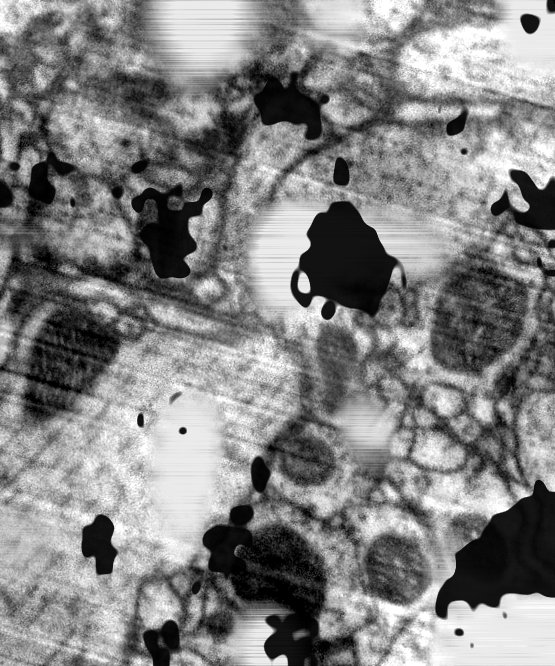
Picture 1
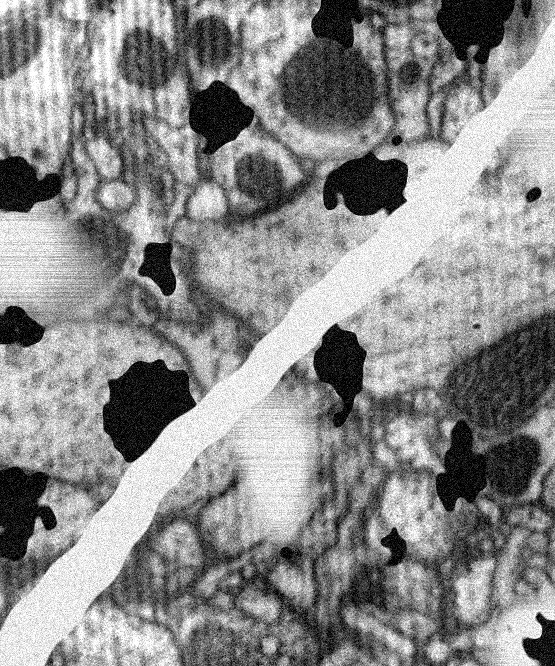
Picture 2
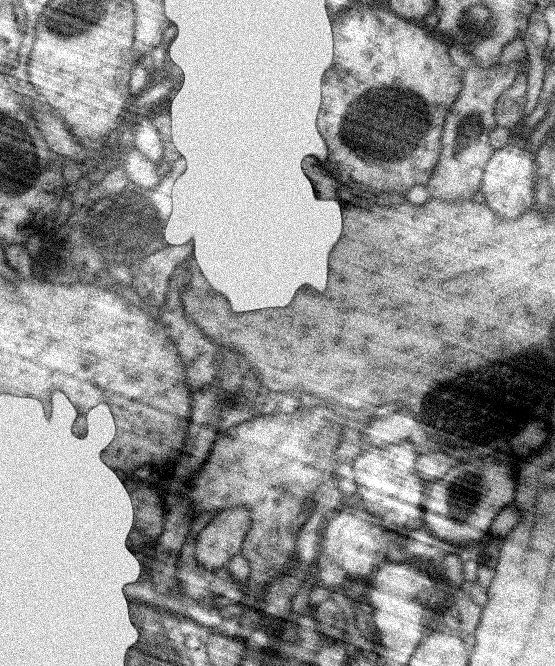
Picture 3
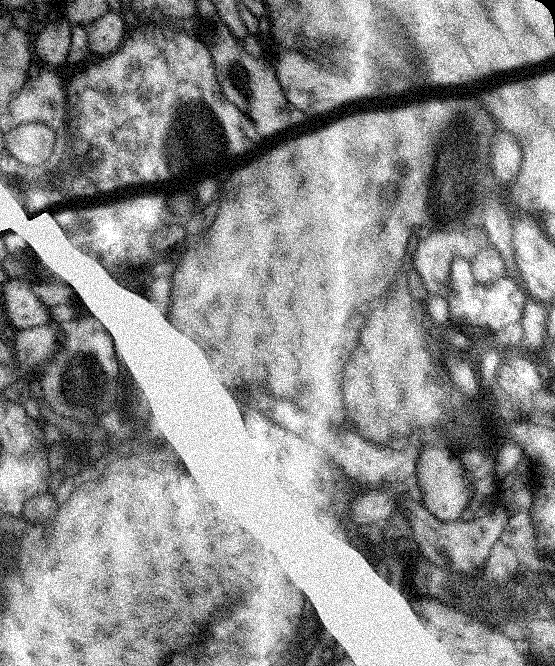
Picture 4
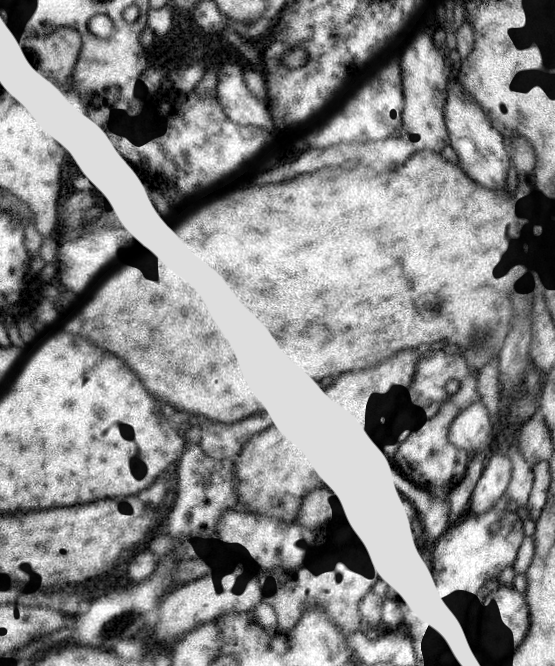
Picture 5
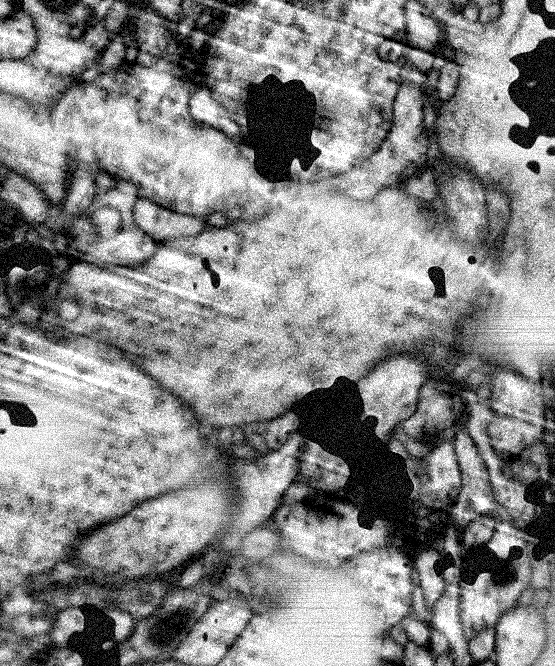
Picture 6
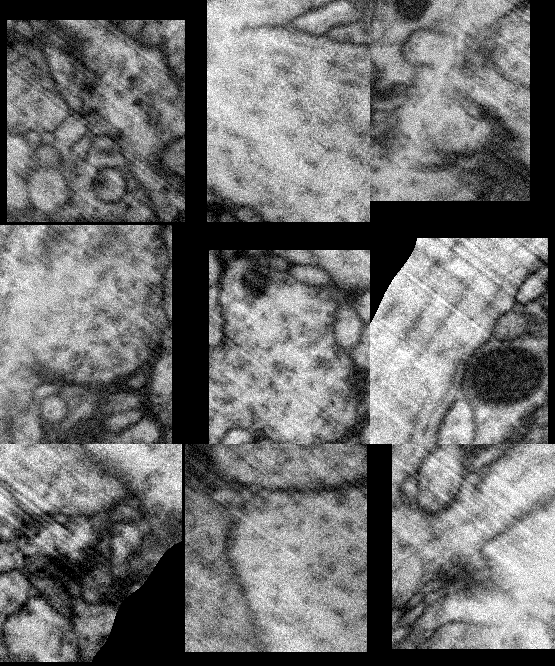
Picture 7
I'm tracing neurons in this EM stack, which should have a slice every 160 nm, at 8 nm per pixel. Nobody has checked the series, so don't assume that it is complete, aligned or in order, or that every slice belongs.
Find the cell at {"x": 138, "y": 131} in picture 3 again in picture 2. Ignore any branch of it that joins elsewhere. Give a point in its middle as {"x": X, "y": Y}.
{"x": 111, "y": 164}

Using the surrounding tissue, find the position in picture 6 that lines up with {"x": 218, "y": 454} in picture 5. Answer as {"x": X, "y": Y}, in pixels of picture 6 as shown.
{"x": 258, "y": 451}

